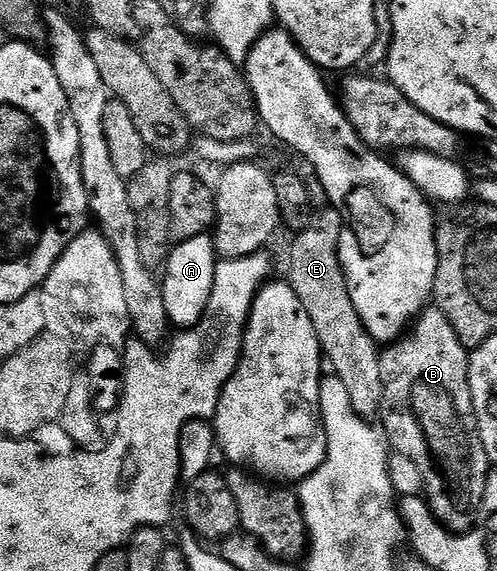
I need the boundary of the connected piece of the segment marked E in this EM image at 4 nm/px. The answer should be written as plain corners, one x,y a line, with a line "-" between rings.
326,207
306,228
294,237
294,246
290,249
290,277
288,284
292,291
304,303
312,327
316,327
322,356
332,368
333,376
344,383
348,396
352,398
352,407
356,415
374,419
382,412
384,383
382,382
382,359
380,345
368,335
356,307
352,307
352,295
348,295
348,283
340,263
340,231
342,217
338,210

